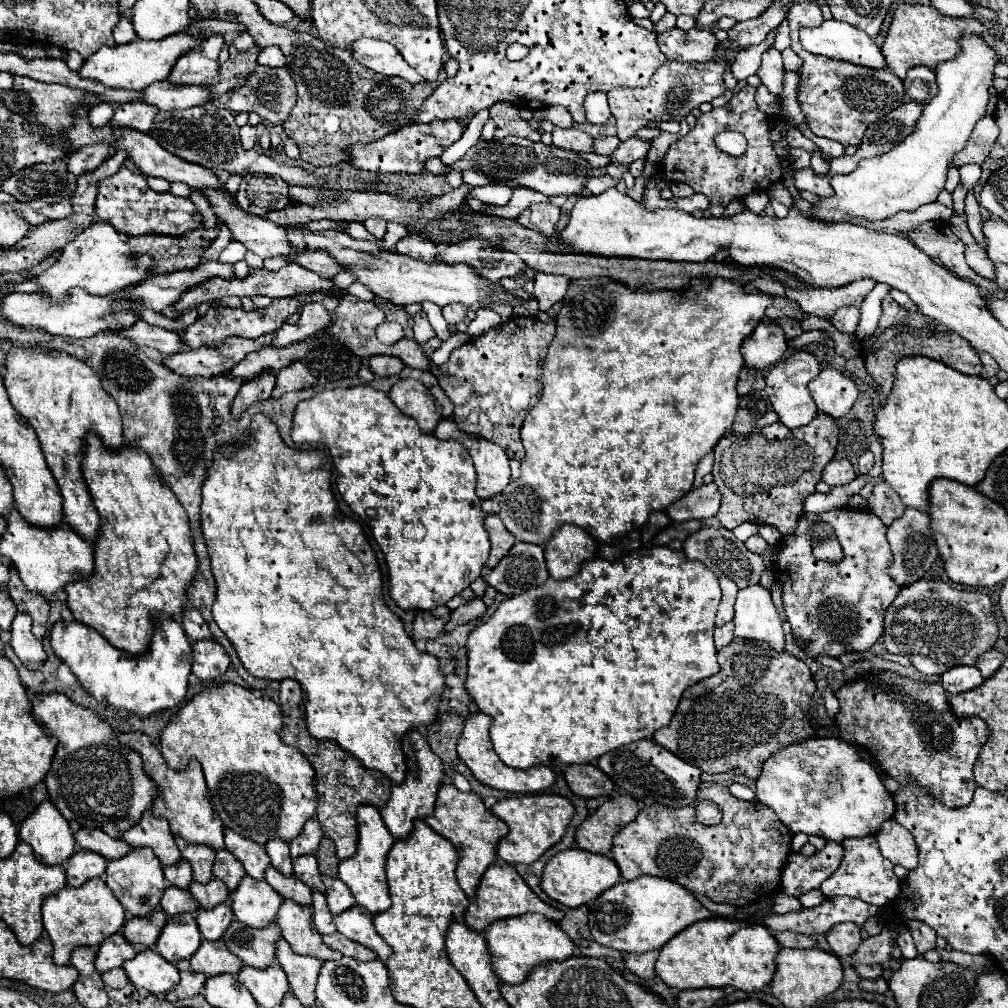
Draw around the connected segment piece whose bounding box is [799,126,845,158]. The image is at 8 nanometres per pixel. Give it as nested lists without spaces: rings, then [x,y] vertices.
[[[799,126],[799,130],[812,140],[820,150],[823,150],[826,154],[829,154],[831,158],[837,158],[845,154],[845,148],[839,142],[829,140],[823,137],[815,136],[807,126]]]

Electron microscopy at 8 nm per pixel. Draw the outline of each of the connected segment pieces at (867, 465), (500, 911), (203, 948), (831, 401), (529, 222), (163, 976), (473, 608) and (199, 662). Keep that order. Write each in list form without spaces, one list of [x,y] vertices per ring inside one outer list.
[[[865,450],[865,452],[861,454],[861,458],[859,458],[857,472],[859,472],[859,474],[867,474],[867,472],[873,468],[873,464],[875,464],[875,456],[873,456],[873,452],[871,452],[871,450]]]
[[[493,864],[487,874],[481,878],[477,896],[471,900],[471,906],[467,908],[465,914],[465,924],[469,928],[473,928],[475,932],[485,932],[495,920],[499,918],[509,918],[509,916],[521,916],[521,914],[529,914],[529,912],[537,912],[545,918],[551,918],[553,922],[559,922],[563,918],[563,912],[555,906],[549,906],[547,902],[543,902],[527,884],[525,880],[517,874],[517,870],[513,866],[501,866],[501,864]]]
[[[203,940],[199,950],[195,952],[195,956],[191,956],[189,962],[195,972],[203,972],[205,976],[217,976],[217,974],[235,976],[243,968],[243,962],[235,954],[231,954],[221,940],[217,942]]]
[[[825,366],[819,376],[809,382],[809,392],[817,408],[833,418],[847,414],[859,396],[853,376],[831,366]]]
[[[533,204],[521,216],[517,216],[517,220],[525,228],[533,228],[545,236],[551,236],[559,220],[559,208],[553,204]]]
[[[155,950],[139,952],[135,958],[123,962],[123,970],[137,990],[155,996],[167,994],[179,984],[179,970],[171,962],[163,960]]]
[[[473,598],[469,604],[463,604],[461,608],[451,612],[451,620],[449,620],[447,626],[455,628],[455,626],[461,626],[461,624],[465,624],[469,620],[475,620],[475,618],[485,614],[485,608],[487,606],[485,606],[485,602],[481,598]]]
[[[203,640],[193,644],[193,674],[201,682],[219,680],[227,672],[229,664],[231,660],[227,652],[215,640]]]

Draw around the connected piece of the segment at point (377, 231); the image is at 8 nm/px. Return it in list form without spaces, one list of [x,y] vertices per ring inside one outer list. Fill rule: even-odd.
[[[369,218],[369,220],[365,220],[363,224],[365,224],[365,228],[367,228],[367,232],[369,232],[371,236],[375,236],[377,240],[381,240],[381,238],[383,238],[383,234],[385,234],[385,226],[387,226],[387,222],[385,222],[385,220]]]

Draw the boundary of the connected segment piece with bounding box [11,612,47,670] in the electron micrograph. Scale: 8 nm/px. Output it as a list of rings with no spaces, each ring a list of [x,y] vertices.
[[[17,614],[11,626],[11,646],[21,662],[29,670],[37,670],[45,662],[45,650],[41,640],[31,634],[31,618],[27,614]]]

